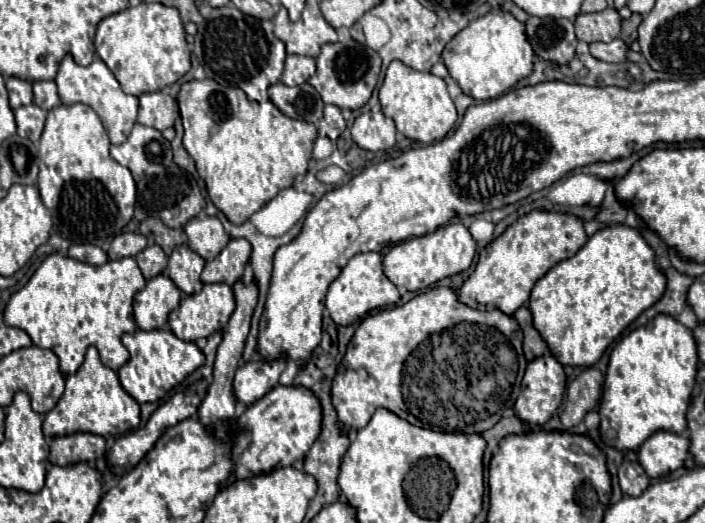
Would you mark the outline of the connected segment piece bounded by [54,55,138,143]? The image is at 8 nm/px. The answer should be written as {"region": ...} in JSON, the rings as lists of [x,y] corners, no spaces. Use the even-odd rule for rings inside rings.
{"region":[[[66,55],[60,63],[58,75],[56,75],[56,85],[58,85],[58,95],[62,99],[62,103],[72,105],[72,103],[84,103],[88,107],[92,107],[98,117],[102,119],[108,137],[112,143],[122,143],[126,141],[126,137],[130,135],[130,129],[136,123],[136,115],[138,115],[138,99],[134,95],[126,95],[116,77],[112,75],[112,71],[108,69],[108,65],[102,59],[94,59],[90,65],[82,67],[78,65],[70,55]]]}

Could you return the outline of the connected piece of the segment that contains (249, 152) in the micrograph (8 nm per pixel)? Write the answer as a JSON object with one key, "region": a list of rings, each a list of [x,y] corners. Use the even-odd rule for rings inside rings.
{"region":[[[214,79],[188,81],[180,87],[178,106],[184,123],[184,147],[204,179],[212,203],[240,225],[262,205],[290,187],[296,175],[308,171],[316,127],[290,119],[272,101],[248,101],[246,93],[224,87]]]}

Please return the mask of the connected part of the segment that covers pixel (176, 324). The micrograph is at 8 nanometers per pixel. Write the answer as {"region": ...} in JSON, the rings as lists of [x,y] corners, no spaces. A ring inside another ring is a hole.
{"region":[[[214,283],[214,285],[204,285],[200,293],[194,293],[194,295],[188,295],[178,311],[170,313],[170,327],[172,331],[184,339],[184,341],[196,341],[200,337],[210,337],[218,331],[222,331],[226,325],[228,325],[228,319],[234,311],[234,291],[230,285],[226,283]]]}

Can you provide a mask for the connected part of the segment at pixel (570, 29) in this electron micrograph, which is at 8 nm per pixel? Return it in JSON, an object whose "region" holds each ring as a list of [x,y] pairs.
{"region":[[[530,17],[526,21],[526,35],[534,45],[534,53],[546,61],[564,65],[566,61],[574,59],[576,35],[572,21],[554,17]]]}

